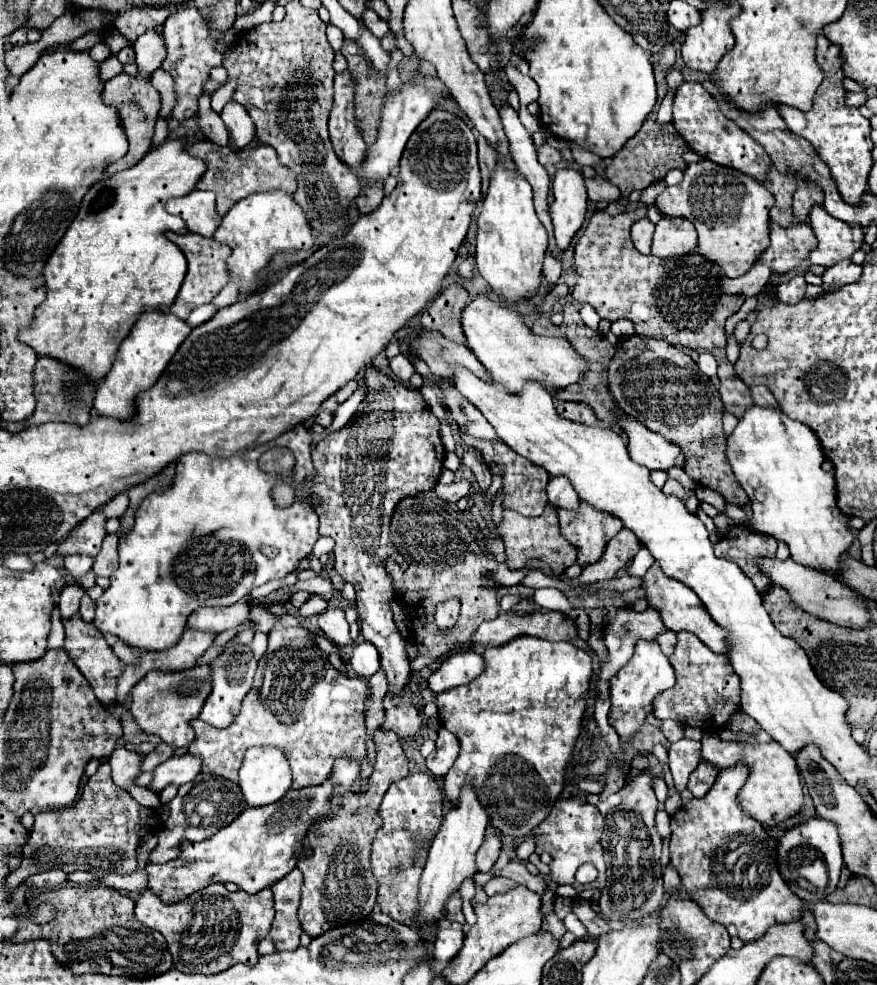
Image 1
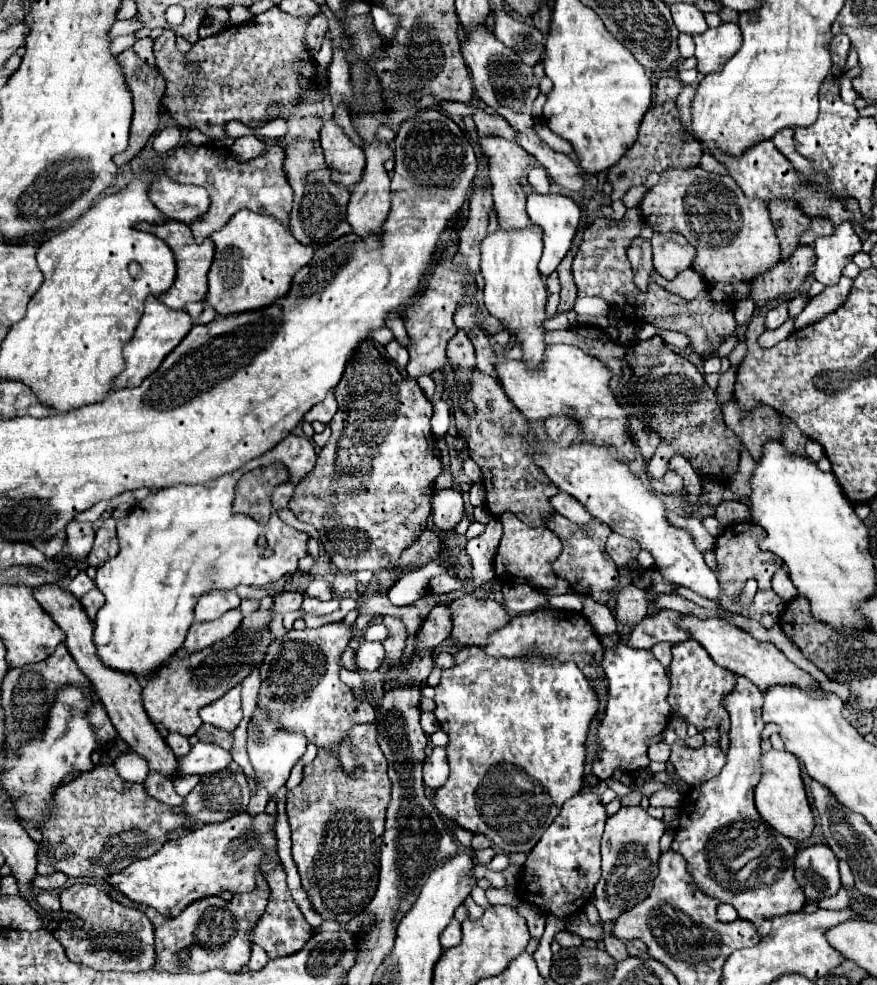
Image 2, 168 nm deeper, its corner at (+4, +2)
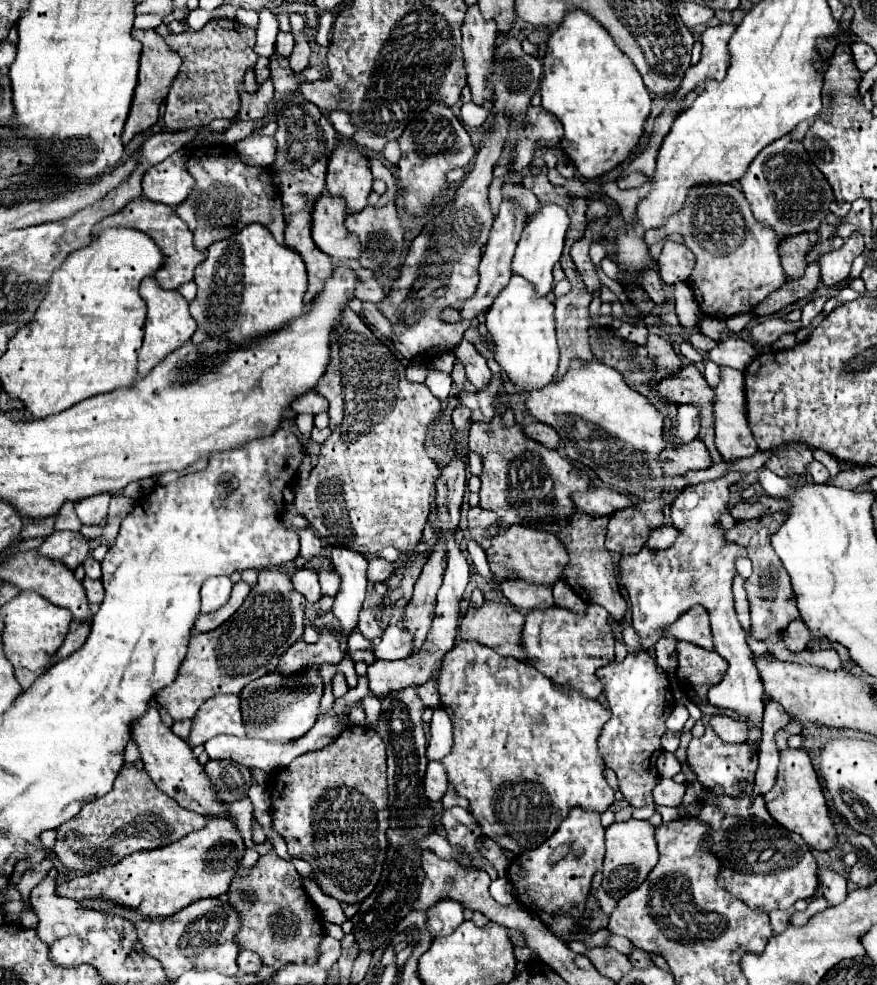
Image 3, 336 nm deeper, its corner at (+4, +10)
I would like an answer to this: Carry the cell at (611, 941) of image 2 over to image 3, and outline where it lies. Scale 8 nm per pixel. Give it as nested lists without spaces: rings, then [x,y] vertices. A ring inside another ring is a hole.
[[[634,948],[634,950],[628,954],[628,960],[630,960],[632,966],[636,966],[636,968],[646,968],[648,964],[652,964],[650,954],[646,954],[644,950],[638,950],[638,948]]]

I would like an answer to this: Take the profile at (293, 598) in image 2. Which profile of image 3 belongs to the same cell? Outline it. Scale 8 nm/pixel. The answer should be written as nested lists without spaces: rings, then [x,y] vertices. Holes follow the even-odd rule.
[[[260,570],[256,588],[252,588],[242,608],[232,618],[228,618],[220,628],[212,632],[190,636],[188,654],[180,664],[178,678],[170,686],[158,690],[154,700],[166,708],[176,722],[192,720],[202,702],[208,698],[218,694],[238,694],[252,680],[274,672],[284,650],[302,638],[304,608],[306,600],[300,592],[294,590],[292,580],[286,572]],[[252,614],[260,614],[260,618],[254,618]],[[258,620],[266,622],[264,628],[246,628],[246,624],[254,626]]]

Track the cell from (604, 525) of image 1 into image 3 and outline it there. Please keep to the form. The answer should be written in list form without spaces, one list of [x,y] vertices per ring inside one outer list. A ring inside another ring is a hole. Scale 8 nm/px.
[[[578,512],[570,516],[566,528],[558,532],[560,542],[566,546],[570,554],[570,562],[562,570],[562,580],[586,602],[586,604],[600,604],[604,606],[612,618],[622,620],[626,614],[626,602],[620,594],[616,570],[610,552],[604,546],[604,536],[606,536],[606,526],[608,526],[608,516],[580,516]]]

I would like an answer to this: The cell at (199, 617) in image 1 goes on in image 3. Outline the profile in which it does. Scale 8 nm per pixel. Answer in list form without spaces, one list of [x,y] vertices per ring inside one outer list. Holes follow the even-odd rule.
[[[216,576],[216,578],[208,578],[202,584],[200,590],[201,596],[201,614],[208,614],[218,610],[220,606],[224,606],[230,598],[232,592],[232,580],[228,576]]]

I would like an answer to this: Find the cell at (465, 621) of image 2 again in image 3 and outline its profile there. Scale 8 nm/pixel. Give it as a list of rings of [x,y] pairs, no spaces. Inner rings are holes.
[[[496,600],[484,602],[484,606],[476,606],[474,612],[472,612],[472,602],[468,602],[466,614],[460,618],[462,640],[480,642],[480,644],[492,648],[494,652],[498,652],[500,656],[512,656],[512,658],[518,658],[518,660],[526,660],[526,654],[520,648],[522,624],[524,624],[524,616],[514,606],[502,604],[502,602],[496,602]]]

